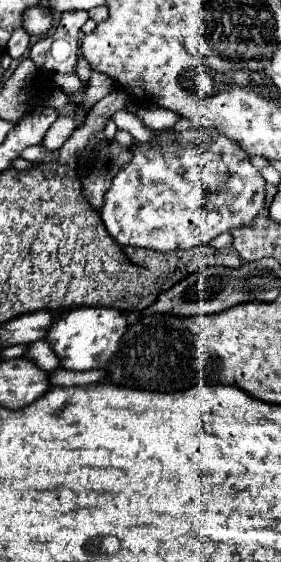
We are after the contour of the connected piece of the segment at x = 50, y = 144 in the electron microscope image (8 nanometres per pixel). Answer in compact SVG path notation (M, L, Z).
M57 118L51 128L47 130L45 138L43 138L43 146L47 150L55 150L55 148L61 148L63 142L73 134L73 130L77 128L77 122L73 118Z

